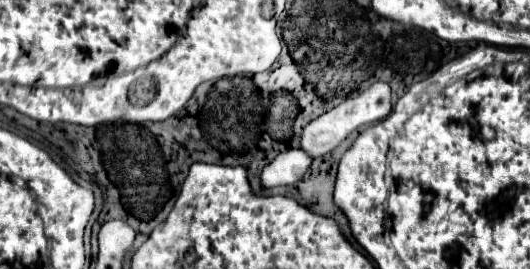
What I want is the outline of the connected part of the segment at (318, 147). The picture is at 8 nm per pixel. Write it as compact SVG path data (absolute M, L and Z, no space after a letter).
M375 82L369 90L359 94L357 98L347 98L333 110L321 114L319 118L311 120L303 128L301 136L301 150L305 150L311 158L319 158L323 154L329 154L333 148L337 148L353 130L357 130L363 124L373 124L383 120L391 112L391 88L385 82Z

